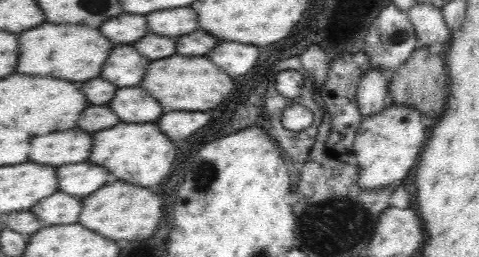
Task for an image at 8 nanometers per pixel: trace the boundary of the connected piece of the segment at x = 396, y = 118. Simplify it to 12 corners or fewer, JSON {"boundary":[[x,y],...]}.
{"boundary":[[406,103],[363,116],[362,189],[403,185],[429,129]]}

